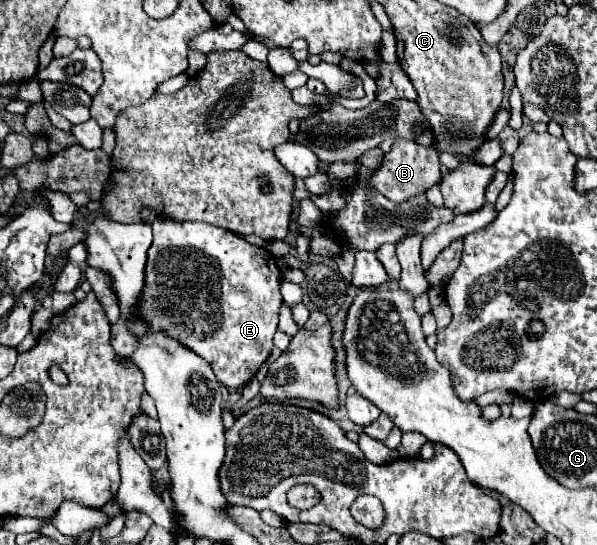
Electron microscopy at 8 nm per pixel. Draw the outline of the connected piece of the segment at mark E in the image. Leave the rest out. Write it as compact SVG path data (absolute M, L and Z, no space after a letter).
M158 217L152 223L154 243L148 249L148 289L144 289L144 305L140 305L140 313L152 321L152 329L162 329L164 333L172 333L178 341L184 341L194 353L204 357L218 381L226 387L238 389L246 385L260 365L270 355L272 337L278 329L278 311L282 307L280 281L282 273L276 265L276 257L268 253L264 247L250 245L240 235L198 221L172 221Z

